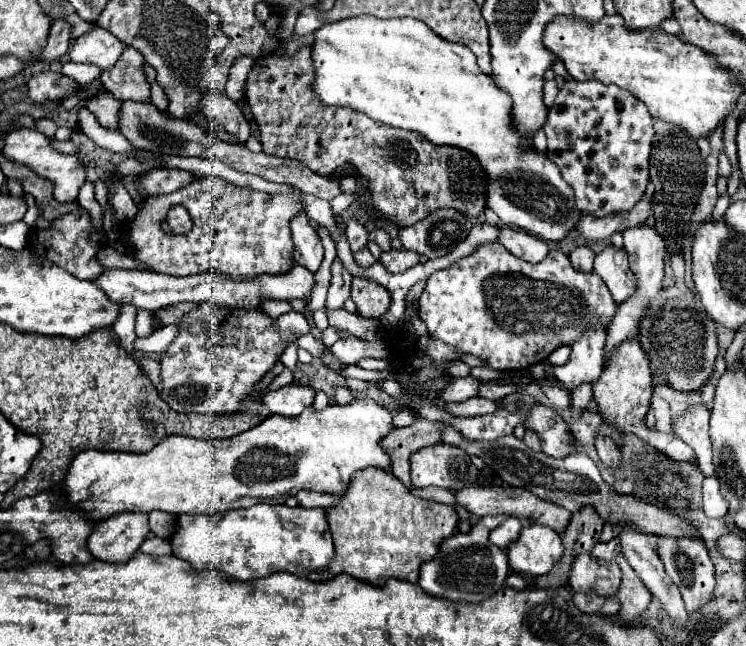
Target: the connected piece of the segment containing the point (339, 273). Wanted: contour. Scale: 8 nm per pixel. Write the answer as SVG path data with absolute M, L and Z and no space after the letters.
M336 258L334 264L332 264L332 280L330 280L328 300L326 300L328 312L344 308L344 302L350 298L350 282L352 282L352 276L348 274L348 270Z

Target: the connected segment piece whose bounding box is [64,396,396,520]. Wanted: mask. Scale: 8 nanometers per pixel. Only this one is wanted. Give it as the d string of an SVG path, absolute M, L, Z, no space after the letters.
M360 396L352 404L330 404L320 412L308 406L296 418L272 414L258 426L232 438L204 440L172 434L144 454L84 450L74 458L68 470L64 492L74 506L86 510L94 520L104 520L118 512L152 510L172 514L216 514L216 510L248 508L258 502L282 504L286 496L296 496L298 490L316 490L322 494L342 496L352 482L352 476L360 470L380 468L384 472L392 472L392 454L382 446L384 438L392 430L396 430L392 424L392 412L378 406L372 398Z

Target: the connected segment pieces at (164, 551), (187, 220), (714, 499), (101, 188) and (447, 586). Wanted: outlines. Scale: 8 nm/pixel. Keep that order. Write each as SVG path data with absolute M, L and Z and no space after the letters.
M150 538L150 540L144 540L144 544L140 546L140 552L144 554L150 554L150 556L172 556L172 542L170 540L164 540L164 538Z
M172 206L166 216L166 224L170 226L172 234L186 234L193 226L192 218L184 206Z
M706 478L704 480L702 510L708 518L724 518L724 514L728 512L728 504L720 496L720 484L718 484L716 478Z
M101 180L94 182L94 191L96 200L101 205L103 212L106 212L109 208L107 202L107 189Z
M488 516L488 518L480 518L470 534L454 534L452 538L444 540L442 548L440 548L440 554L432 560L432 562L426 562L420 570L420 586L434 598L442 598L442 600L450 600L450 602L466 602L466 604L478 604L486 598L490 598L492 594L496 594L502 586L504 586L504 580L508 576L508 558L506 558L506 552L500 550L498 546L492 546L492 542L488 540L488 534L490 530L494 530L496 526L500 526L504 520L504 516Z

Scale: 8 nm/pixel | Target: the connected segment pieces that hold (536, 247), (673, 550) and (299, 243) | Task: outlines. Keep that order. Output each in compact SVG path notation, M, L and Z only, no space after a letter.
M502 226L500 238L498 242L502 246L506 246L514 256L530 262L530 264L538 264L544 260L544 256L548 254L548 244L542 238L536 238L528 232L522 230L512 230Z
M658 536L658 554L660 554L660 560L664 562L666 574L680 588L680 594L686 604L686 612L694 614L694 612L700 612L704 606L708 606L708 602L712 600L712 594L714 594L714 586L716 586L716 572L714 572L714 564L712 564L702 540L700 538Z
M298 212L290 220L290 232L292 232L292 242L294 242L296 264L316 272L322 264L324 248L322 248L320 236L310 226L310 218L306 216L306 212Z

